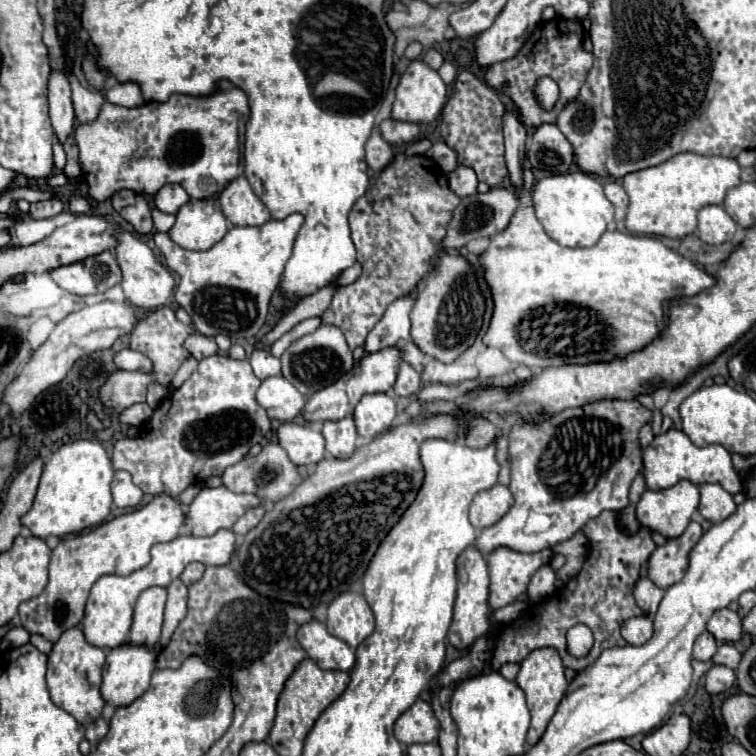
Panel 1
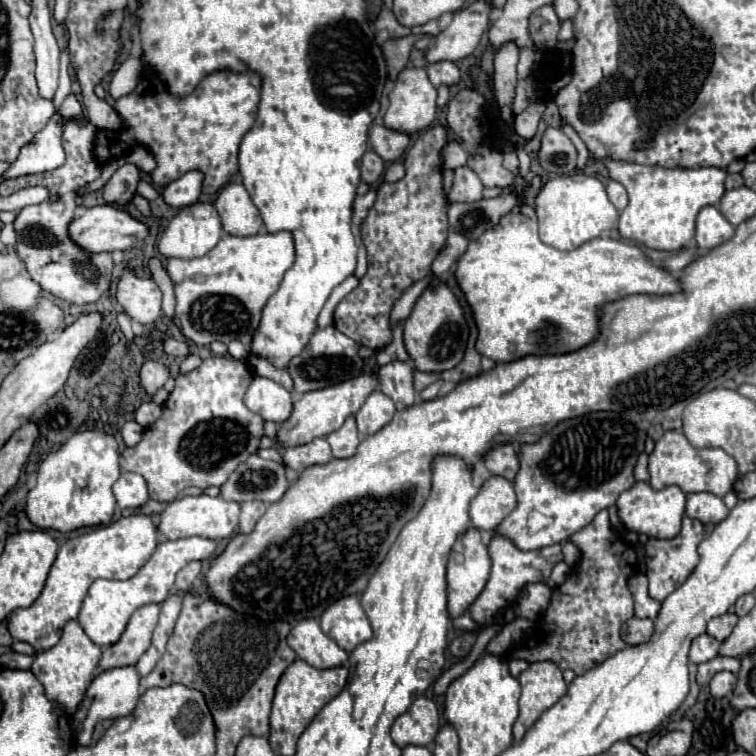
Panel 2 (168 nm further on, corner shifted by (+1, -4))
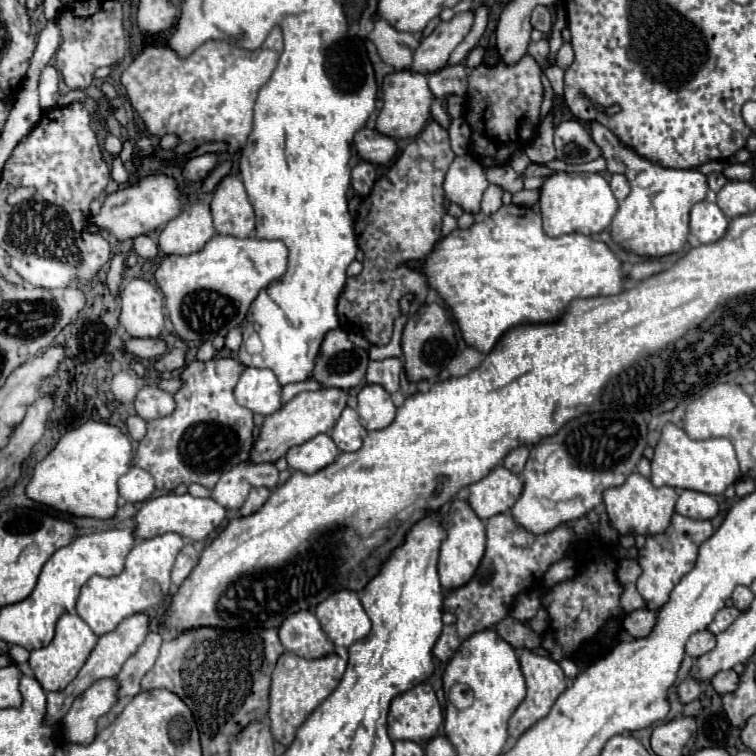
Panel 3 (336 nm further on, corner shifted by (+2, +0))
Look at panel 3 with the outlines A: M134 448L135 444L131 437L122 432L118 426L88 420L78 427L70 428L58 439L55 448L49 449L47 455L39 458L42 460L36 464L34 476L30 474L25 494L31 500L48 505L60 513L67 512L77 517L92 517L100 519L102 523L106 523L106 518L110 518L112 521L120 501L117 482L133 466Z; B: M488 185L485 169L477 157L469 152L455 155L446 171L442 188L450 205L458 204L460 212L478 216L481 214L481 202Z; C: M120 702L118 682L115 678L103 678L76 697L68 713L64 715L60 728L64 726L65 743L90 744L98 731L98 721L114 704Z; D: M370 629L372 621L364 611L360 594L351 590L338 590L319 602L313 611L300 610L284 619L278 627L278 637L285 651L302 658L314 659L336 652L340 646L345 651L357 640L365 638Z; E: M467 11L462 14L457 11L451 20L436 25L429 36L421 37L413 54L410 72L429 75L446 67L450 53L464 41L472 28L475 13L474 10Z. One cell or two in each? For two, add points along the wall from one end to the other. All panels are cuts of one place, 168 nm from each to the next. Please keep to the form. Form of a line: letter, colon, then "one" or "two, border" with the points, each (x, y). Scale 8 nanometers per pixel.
A: one
B: one
C: one
D: two, border (313, 610), (321, 630), (336, 649)
E: one

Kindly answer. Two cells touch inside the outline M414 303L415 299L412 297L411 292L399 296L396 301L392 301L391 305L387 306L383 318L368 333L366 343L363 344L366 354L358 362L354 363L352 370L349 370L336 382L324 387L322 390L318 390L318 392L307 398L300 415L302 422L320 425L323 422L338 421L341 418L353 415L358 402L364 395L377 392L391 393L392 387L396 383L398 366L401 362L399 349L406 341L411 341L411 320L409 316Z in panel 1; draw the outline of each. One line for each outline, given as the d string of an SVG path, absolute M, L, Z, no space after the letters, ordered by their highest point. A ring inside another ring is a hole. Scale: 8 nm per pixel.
M411 292L399 296L387 306L383 318L368 333L366 343L363 344L366 353L379 352L388 347L400 349L406 341L411 341L409 316L414 303Z
M388 347L379 352L366 353L363 358L354 363L352 370L349 370L336 382L330 386L318 390L306 400L304 409L300 415L302 422L307 424L323 424L328 421L338 421L353 412L360 400L366 394L374 394L377 392L391 393L396 377L398 375L398 366L401 362L399 348Z

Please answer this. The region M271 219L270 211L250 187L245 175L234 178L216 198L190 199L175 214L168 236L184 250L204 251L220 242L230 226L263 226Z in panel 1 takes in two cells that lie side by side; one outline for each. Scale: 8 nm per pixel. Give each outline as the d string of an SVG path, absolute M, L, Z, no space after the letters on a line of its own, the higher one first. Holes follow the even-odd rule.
M245 175L229 182L216 199L230 226L263 226L271 219L268 207L256 196Z
M216 198L190 199L175 214L174 224L167 234L174 243L184 250L204 251L220 242L228 233L229 227L230 225L222 214L219 201Z

